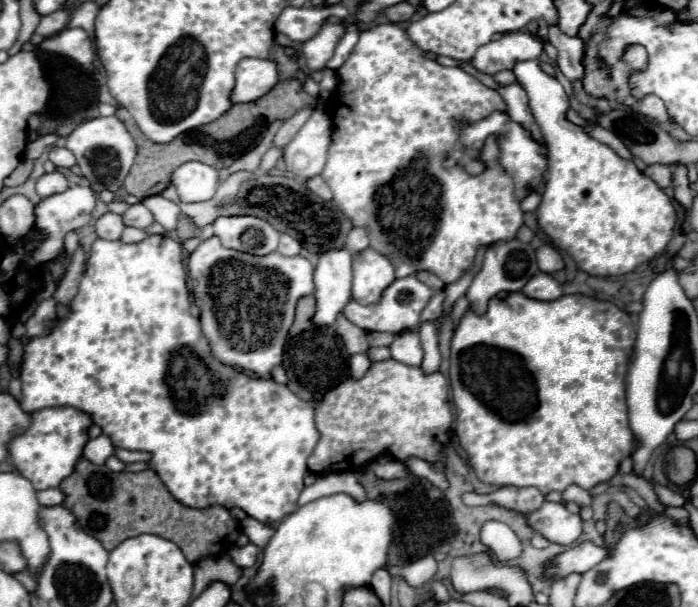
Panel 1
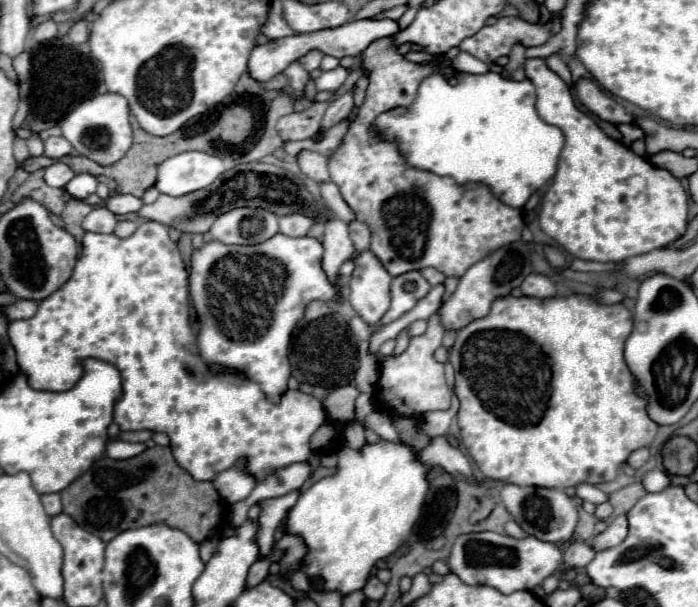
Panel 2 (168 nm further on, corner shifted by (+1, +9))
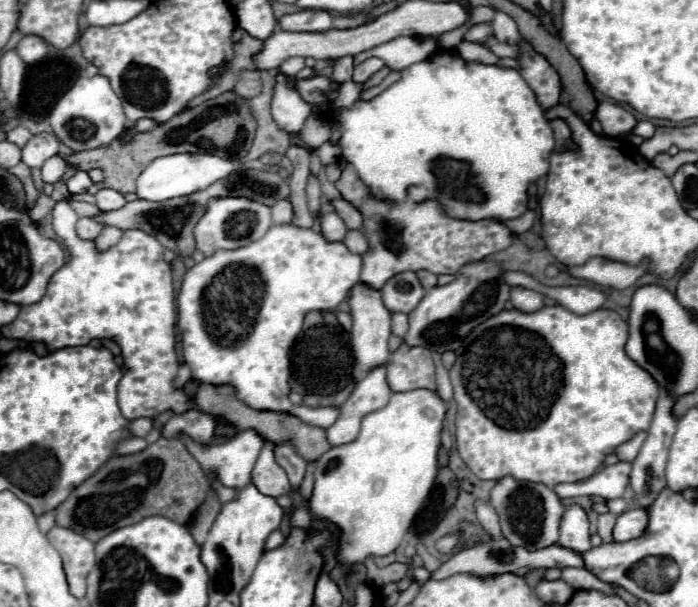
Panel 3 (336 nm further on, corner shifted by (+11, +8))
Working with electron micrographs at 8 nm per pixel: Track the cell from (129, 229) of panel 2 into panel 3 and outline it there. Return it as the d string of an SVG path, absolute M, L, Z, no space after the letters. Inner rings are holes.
M103 227L101 235L95 239L95 245L97 245L97 249L105 251L105 249L113 247L121 237L123 237L121 229L117 229L117 227Z

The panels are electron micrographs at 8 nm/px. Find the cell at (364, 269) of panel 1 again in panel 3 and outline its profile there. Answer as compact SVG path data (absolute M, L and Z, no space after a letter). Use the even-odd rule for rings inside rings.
M353 285L347 305L351 309L351 319L353 319L353 329L351 329L351 345L353 353L357 359L357 367L367 373L369 369L377 365L385 365L389 361L391 351L387 349L387 341L391 335L391 313L385 309L381 301L381 293L377 289L369 289L369 285Z

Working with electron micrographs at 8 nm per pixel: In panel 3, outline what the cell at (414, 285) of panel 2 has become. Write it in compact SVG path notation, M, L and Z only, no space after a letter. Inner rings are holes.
M405 271L405 273L391 277L383 285L381 295L383 295L385 307L391 313L409 313L423 299L425 289L421 287L421 283L413 271Z

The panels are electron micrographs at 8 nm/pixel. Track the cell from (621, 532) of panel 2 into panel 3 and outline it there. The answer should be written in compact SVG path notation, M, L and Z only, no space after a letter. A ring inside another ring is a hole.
M629 509L621 513L613 527L613 541L629 541L639 537L647 527L647 511L645 509Z

